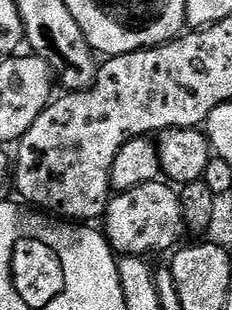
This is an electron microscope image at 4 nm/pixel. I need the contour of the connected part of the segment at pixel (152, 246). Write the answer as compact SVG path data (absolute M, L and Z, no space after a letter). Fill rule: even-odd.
M157 179L125 193L116 193L109 200L108 209L102 218L102 232L117 254L144 257L159 249L171 250L177 244L175 241L180 236L185 236L180 194L171 184L168 186L163 183L168 184Z

